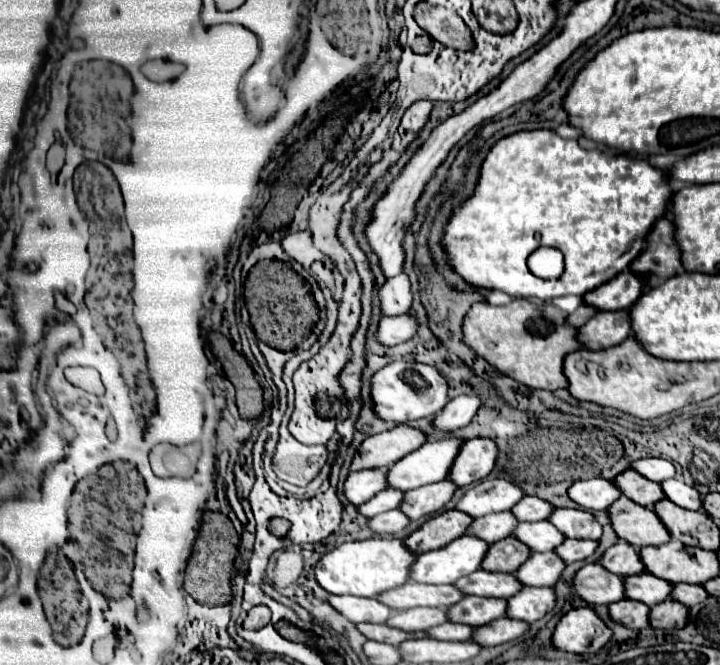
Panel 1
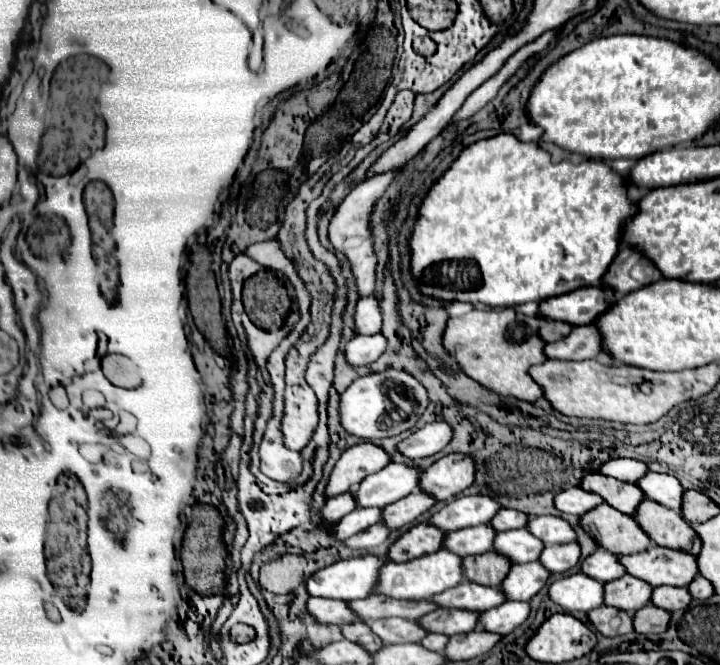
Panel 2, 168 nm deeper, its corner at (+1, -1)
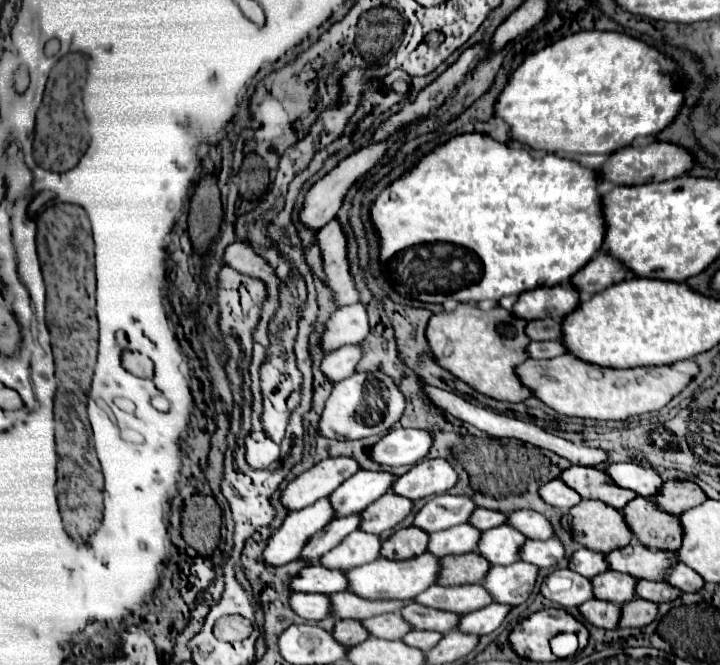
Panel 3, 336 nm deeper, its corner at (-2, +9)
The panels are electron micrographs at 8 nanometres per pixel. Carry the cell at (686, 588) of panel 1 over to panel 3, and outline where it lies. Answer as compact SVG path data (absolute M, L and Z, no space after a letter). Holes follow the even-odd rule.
M638 580L638 588L636 588L636 592L638 592L640 598L650 600L650 602L656 602L656 604L678 600L678 598L684 594L682 590L678 590L676 586L672 586L672 584L666 582L666 580L660 580L660 582Z

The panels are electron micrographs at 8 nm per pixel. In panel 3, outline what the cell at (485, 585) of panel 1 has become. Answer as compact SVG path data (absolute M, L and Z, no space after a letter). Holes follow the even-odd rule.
M434 584L432 588L418 594L416 602L438 610L468 614L492 604L492 596L486 592L482 584L462 584L462 586Z

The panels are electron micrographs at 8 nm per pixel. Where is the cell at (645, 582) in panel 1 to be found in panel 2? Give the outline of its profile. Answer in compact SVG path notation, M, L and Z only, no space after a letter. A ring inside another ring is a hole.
M629 574L605 584L605 604L625 612L637 612L651 602L653 588Z

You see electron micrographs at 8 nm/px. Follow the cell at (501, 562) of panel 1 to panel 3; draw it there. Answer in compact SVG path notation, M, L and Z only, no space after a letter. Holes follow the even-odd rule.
M468 552L460 556L444 556L442 558L442 572L440 572L440 582L444 586L452 584L480 584L490 566L484 556L478 552Z

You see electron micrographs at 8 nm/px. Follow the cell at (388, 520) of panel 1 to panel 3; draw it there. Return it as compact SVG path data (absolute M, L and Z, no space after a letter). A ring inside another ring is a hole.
M356 530L348 534L336 548L326 552L320 558L320 564L326 568L356 568L368 564L380 556L380 538L370 532Z

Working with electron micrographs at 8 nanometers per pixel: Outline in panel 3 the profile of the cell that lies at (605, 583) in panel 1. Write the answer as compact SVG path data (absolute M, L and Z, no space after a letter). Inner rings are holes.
M570 568L554 570L552 574L548 574L544 578L544 584L540 586L540 592L548 600L554 600L556 604L560 604L564 608L580 606L594 598L592 582Z

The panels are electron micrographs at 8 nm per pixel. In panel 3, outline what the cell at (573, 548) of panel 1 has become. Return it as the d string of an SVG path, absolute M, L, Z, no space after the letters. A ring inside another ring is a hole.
M558 538L552 540L526 540L524 552L520 554L522 560L536 564L538 568L550 568L556 566L560 560L564 560L564 544Z

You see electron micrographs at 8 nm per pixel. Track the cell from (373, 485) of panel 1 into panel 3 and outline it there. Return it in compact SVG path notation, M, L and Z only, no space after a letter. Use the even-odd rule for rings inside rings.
M322 498L308 508L290 512L280 530L270 536L264 550L264 560L272 566L284 566L298 558L308 538L324 528L334 516L336 512L330 498Z

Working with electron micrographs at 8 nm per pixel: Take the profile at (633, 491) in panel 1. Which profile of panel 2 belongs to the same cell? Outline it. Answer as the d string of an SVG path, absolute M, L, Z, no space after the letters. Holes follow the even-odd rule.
M589 474L581 478L579 484L583 490L589 490L593 494L599 494L609 506L615 510L633 516L637 510L637 504L641 502L641 490L637 490L635 484L625 484L621 480L613 480L601 474Z

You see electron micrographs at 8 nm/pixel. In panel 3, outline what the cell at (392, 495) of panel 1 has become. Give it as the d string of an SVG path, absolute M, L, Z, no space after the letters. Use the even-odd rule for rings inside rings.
M348 514L342 518L334 518L326 528L316 532L308 544L302 550L302 558L316 562L320 556L324 556L328 550L332 550L344 536L348 536L352 530L360 528L360 514Z

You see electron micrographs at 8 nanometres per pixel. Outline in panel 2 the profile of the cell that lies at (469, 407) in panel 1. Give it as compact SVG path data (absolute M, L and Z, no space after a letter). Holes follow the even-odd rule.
M431 422L397 444L397 450L409 460L421 460L441 452L451 440L453 430L445 422Z

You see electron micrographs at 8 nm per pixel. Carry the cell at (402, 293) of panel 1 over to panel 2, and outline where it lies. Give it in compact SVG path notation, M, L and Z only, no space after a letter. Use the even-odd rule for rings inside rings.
M367 296L357 302L353 324L357 336L371 336L381 330L381 308L375 296Z

